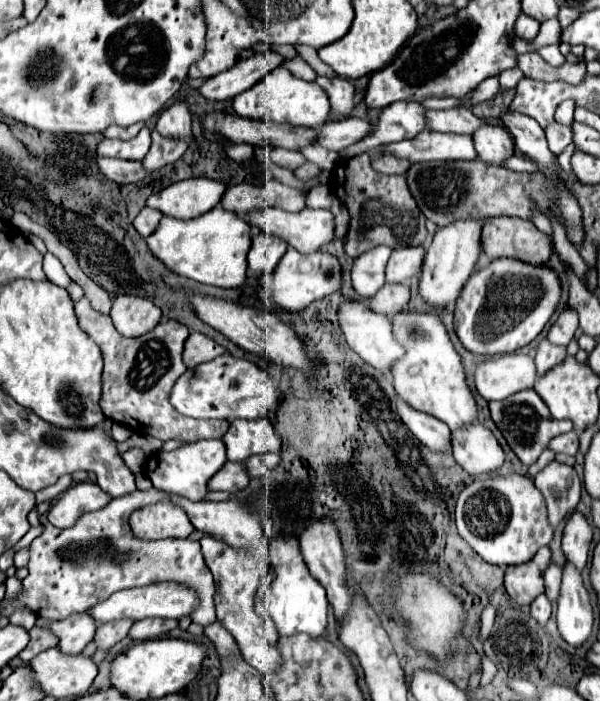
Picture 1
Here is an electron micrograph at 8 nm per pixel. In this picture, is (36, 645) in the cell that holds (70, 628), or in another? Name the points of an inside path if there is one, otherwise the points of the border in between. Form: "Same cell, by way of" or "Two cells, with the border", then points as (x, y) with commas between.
Two cells, with the border (36, 626), (40, 627), (40, 630), (49, 630), (50, 634), (53, 634), (55, 637), (57, 637), (57, 647)

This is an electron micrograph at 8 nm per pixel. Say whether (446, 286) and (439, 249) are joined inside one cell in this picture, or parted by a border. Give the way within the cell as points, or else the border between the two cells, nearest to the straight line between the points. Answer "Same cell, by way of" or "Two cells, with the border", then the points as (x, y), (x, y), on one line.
Same cell, by way of (443, 268)

